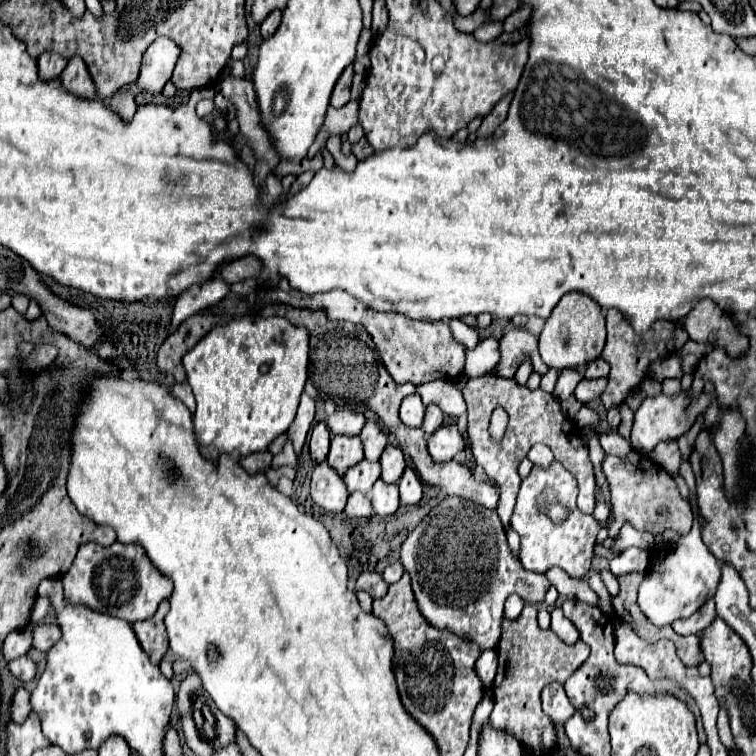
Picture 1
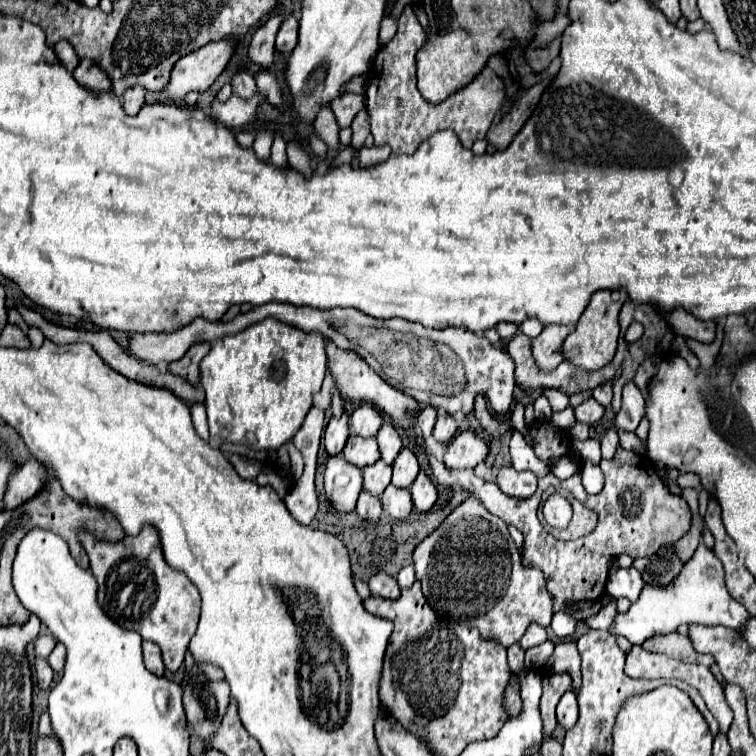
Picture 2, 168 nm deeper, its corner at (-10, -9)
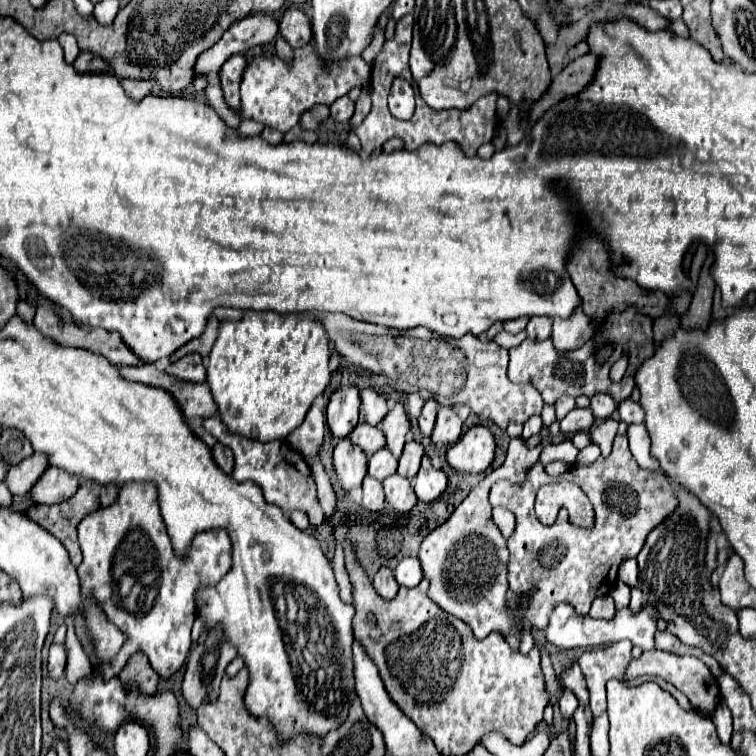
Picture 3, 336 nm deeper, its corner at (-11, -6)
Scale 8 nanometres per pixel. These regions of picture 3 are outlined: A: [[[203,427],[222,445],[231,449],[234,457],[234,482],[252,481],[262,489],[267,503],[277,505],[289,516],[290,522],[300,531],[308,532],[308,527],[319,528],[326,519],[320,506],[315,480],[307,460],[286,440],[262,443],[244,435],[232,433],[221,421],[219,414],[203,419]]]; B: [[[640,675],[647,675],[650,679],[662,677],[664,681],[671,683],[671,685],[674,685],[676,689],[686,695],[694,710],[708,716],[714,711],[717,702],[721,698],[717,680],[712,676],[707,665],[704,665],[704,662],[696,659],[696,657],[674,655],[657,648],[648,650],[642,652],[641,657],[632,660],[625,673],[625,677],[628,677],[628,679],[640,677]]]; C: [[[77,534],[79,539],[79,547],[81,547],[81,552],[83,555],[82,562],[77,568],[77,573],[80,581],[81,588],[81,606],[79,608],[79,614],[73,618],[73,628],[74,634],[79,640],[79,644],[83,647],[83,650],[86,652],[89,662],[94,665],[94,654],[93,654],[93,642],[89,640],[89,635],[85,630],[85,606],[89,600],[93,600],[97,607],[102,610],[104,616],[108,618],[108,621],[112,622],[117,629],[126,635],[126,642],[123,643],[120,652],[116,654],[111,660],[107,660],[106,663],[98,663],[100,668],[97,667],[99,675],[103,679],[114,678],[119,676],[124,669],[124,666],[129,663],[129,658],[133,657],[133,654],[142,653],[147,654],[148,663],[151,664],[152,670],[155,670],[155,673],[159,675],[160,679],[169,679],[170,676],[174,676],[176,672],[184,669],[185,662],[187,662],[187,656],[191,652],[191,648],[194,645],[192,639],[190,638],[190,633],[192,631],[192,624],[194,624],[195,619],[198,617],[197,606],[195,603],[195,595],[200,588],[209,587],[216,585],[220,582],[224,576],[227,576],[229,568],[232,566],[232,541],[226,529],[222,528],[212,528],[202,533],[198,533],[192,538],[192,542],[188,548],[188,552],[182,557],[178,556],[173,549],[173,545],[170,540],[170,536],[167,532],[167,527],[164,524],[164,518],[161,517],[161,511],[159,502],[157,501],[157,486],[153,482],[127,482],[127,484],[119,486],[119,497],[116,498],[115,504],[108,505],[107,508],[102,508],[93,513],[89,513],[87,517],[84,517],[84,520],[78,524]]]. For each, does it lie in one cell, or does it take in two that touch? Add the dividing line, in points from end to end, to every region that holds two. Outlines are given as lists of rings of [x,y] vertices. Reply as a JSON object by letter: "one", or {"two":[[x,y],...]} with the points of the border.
{"A":{"two":[[288,515],[294,509],[301,510],[307,516],[311,525]]},"B":"one","C":"one"}

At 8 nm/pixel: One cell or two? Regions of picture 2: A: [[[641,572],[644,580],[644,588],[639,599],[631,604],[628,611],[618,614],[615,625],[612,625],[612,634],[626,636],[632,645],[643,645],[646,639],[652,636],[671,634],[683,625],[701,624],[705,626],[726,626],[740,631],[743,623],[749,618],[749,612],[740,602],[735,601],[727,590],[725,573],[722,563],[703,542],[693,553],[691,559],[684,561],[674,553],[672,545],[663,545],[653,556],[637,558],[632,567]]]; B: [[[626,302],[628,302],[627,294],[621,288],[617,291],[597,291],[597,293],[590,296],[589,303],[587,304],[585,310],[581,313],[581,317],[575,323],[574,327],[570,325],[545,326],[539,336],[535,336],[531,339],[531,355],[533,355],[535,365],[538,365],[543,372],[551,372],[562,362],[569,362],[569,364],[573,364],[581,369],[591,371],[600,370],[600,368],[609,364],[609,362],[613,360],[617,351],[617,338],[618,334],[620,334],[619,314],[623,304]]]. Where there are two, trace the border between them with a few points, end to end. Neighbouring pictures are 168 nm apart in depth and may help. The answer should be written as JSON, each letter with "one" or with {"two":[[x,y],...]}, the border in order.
{"A":{"two":[[684,561],[678,573],[670,581],[666,583],[644,583]]},"B":{"two":[[572,327],[561,343],[561,354],[564,361]]}}

